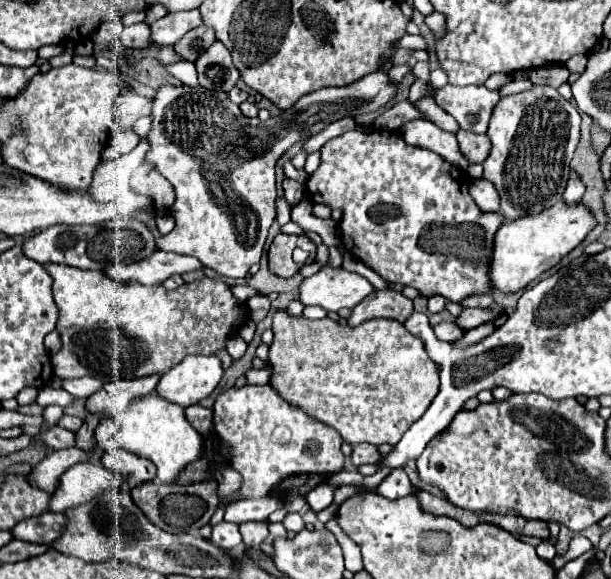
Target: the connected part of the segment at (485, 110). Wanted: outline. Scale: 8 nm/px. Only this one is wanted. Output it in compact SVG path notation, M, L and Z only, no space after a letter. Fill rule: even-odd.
M445 85L435 93L435 101L439 103L439 107L443 107L451 117L455 117L461 129L473 133L487 133L489 117L499 97L499 91L489 91L483 85Z

